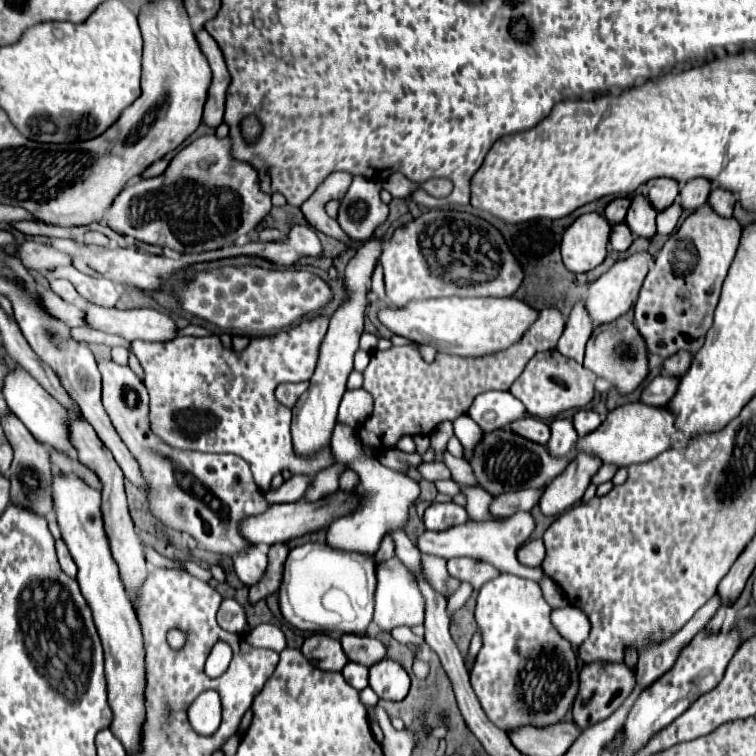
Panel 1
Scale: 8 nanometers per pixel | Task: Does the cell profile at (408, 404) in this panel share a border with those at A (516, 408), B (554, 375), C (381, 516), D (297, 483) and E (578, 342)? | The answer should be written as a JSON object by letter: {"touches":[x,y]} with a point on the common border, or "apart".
{"A":{"touches":[483,393]},"B":{"touches":[527,363]},"C":{"touches":[359,437]},"D":"apart","E":{"touches":[562,333]}}

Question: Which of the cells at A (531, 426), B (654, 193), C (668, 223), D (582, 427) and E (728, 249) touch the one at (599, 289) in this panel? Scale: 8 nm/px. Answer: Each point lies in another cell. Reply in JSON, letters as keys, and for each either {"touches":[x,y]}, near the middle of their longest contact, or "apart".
{"A":"apart","B":"apart","C":"apart","D":"apart","E":{"touches":[643,282]}}

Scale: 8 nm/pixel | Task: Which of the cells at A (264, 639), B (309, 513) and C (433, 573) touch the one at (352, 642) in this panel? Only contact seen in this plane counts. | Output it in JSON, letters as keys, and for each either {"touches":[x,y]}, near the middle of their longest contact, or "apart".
{"A":"apart","B":"apart","C":"apart"}

